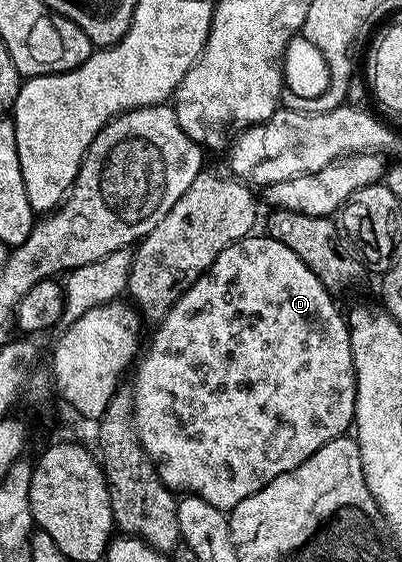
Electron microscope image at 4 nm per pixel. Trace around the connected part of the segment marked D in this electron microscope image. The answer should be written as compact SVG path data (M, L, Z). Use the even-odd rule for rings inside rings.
M264 233L250 234L247 239L232 243L196 281L186 289L175 301L175 305L156 324L157 332L153 340L144 348L139 362L136 364L137 376L133 379L131 394L133 397L133 426L137 428L137 436L149 459L157 466L159 477L167 486L177 493L188 493L203 497L215 509L223 512L232 511L239 501L251 497L251 493L259 493L275 477L293 471L307 457L311 457L327 441L340 439L345 430L353 427L355 413L355 369L351 357L351 341L349 325L343 311L337 308L334 296L315 277L311 269L287 245L271 241Z

